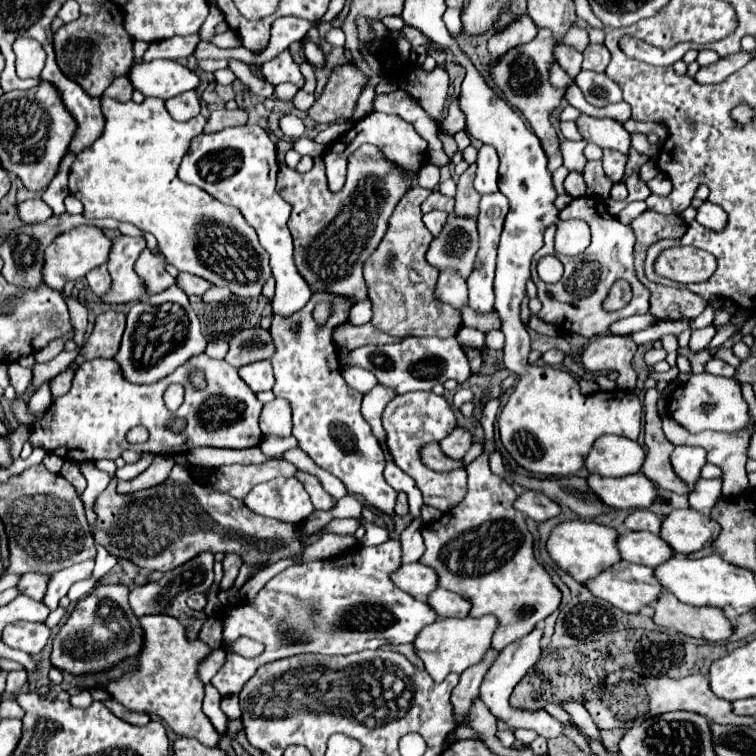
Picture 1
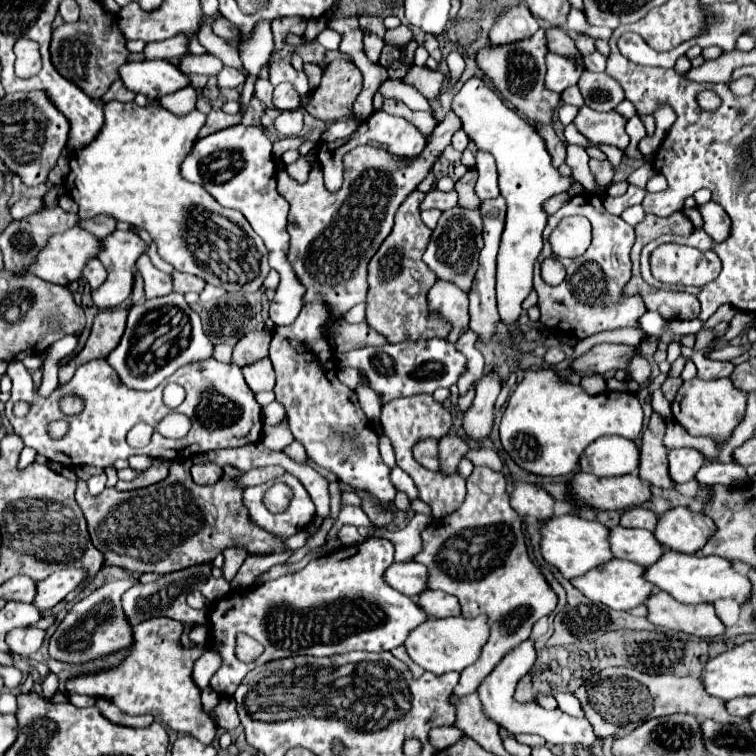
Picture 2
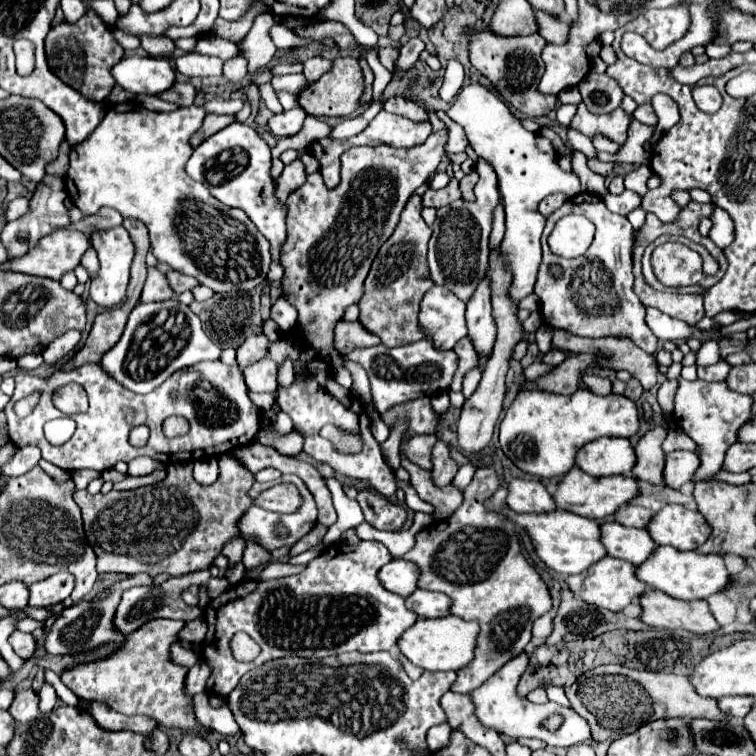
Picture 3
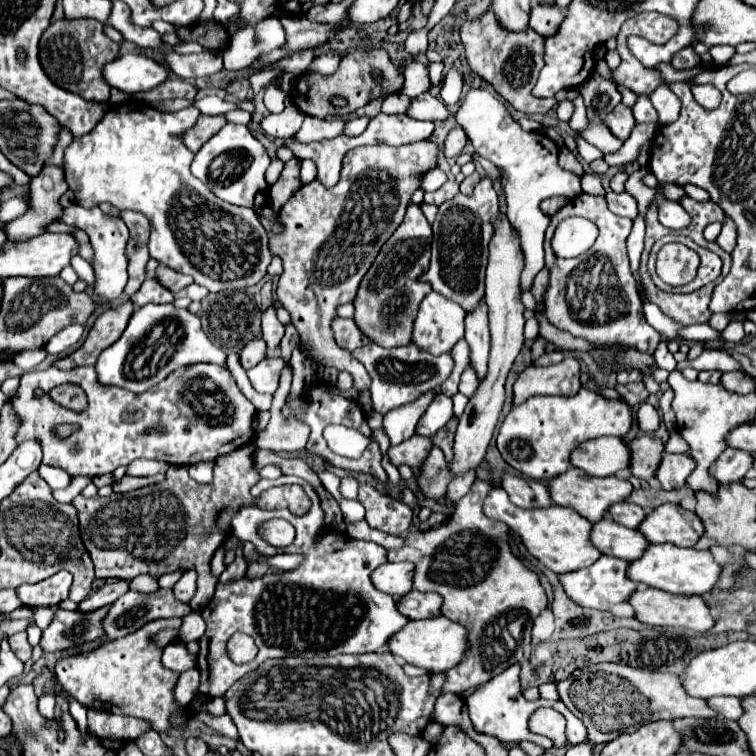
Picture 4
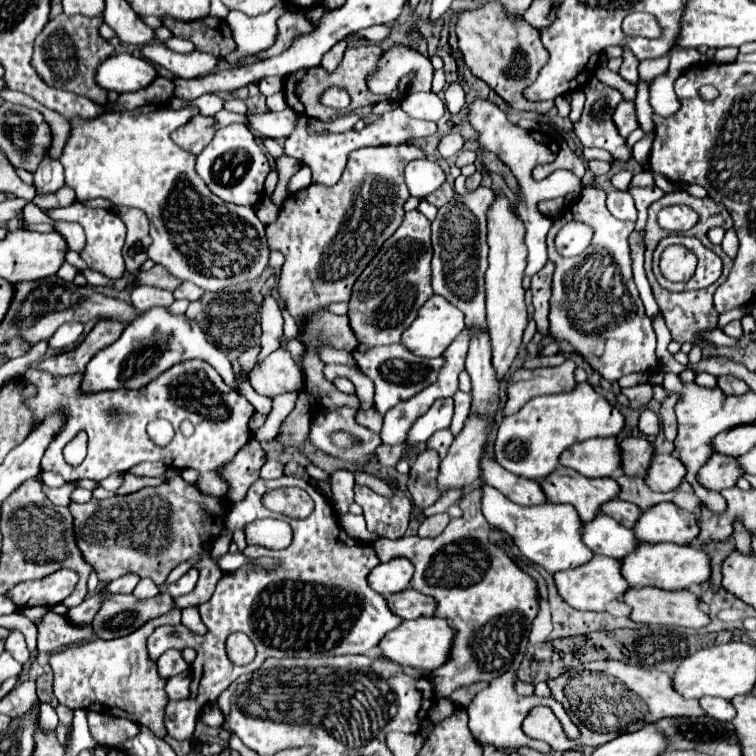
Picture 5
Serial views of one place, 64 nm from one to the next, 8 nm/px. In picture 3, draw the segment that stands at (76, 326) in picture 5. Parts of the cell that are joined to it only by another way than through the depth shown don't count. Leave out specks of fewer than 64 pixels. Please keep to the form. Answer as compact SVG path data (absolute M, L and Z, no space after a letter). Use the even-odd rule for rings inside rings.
M68 330L66 334L62 334L60 338L56 338L48 350L44 350L44 358L46 364L54 364L56 360L62 360L66 356L66 352L70 352L76 344L80 342L80 332L78 330Z

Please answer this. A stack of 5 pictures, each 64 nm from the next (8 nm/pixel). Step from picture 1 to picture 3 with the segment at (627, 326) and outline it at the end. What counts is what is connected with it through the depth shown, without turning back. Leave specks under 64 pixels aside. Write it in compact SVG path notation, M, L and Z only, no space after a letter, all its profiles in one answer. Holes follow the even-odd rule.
M646 308L646 324L660 340L688 340L698 334L696 326L688 326L680 320L674 320L656 308Z

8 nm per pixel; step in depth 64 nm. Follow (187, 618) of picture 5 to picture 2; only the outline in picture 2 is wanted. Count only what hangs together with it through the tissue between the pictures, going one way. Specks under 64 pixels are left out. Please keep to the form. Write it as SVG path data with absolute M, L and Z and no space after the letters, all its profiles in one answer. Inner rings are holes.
M194 624L188 636L190 636L190 640L194 644L204 644L206 642L206 636L208 636L208 626L206 624Z

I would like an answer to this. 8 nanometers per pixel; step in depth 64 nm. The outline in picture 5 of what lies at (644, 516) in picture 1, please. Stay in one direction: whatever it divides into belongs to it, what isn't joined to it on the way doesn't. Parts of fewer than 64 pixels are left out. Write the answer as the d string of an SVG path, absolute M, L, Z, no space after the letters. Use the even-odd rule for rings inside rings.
M614 498L614 500L606 502L606 504L602 504L600 510L602 510L606 516L614 518L616 522L620 522L622 526L626 526L626 528L632 528L632 526L636 524L636 520L640 518L640 514L642 514L642 510L640 510L636 504L624 502L624 500L620 500L620 498Z

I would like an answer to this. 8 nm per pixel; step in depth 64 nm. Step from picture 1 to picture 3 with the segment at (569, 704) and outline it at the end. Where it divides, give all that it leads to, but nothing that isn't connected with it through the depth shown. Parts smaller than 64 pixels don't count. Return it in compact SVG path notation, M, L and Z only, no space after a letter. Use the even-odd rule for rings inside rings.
M546 686L546 694L548 694L548 700L560 704L560 706L568 706L568 698L564 696L564 690L558 688L558 686Z

